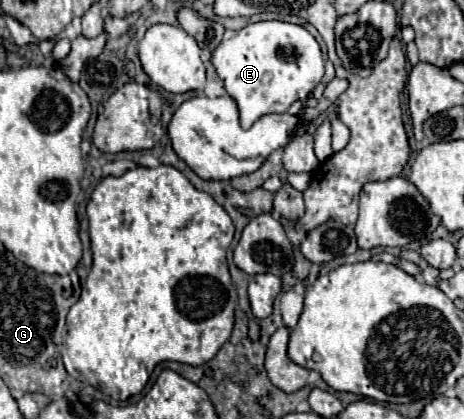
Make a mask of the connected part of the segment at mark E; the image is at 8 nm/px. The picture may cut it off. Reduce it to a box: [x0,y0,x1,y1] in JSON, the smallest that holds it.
[211,21,325,129]

